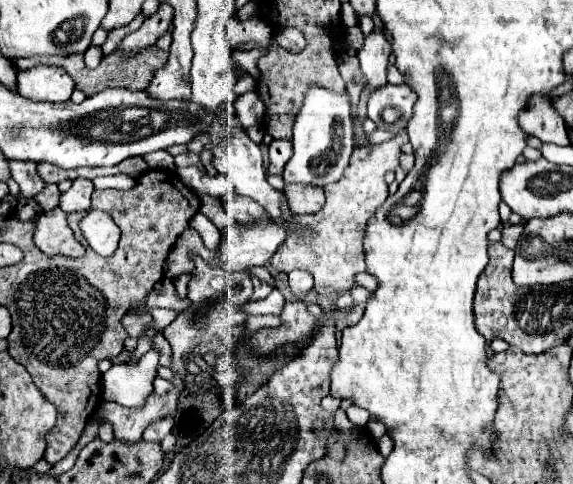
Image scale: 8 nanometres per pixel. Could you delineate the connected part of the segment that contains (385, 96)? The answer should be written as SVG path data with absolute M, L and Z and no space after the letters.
M384 84L382 88L376 88L368 100L368 118L376 128L398 134L406 128L414 104L416 96L406 84Z

